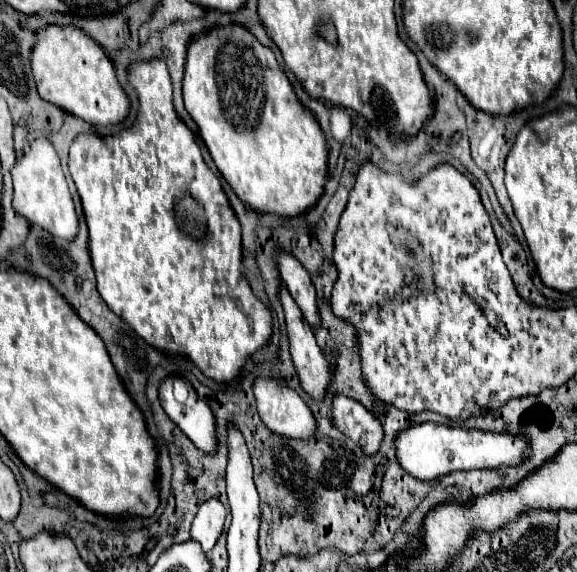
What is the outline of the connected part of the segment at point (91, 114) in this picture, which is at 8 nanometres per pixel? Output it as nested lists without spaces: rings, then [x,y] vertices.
[[[48,25],[36,31],[30,61],[38,93],[44,101],[54,103],[92,125],[114,125],[128,115],[130,101],[116,79],[110,57],[78,27]]]

